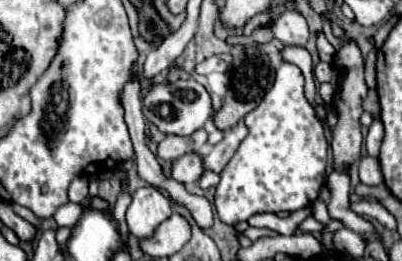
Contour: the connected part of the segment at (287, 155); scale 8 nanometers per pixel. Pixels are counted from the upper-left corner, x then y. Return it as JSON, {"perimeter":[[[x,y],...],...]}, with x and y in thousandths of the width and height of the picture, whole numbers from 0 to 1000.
{"perimeter":[[[697,238],[677,337],[657,360],[652,391],[607,444],[607,475],[617,490],[617,521],[602,536],[597,567],[582,582],[562,644],[547,659],[547,697],[537,713],[532,789],[547,843],[582,866],[582,851],[612,843],[637,812],[731,812],[776,789],[811,690],[816,521],[806,475],[786,452],[781,414],[756,375],[756,291],[741,253],[721,238]]]}

